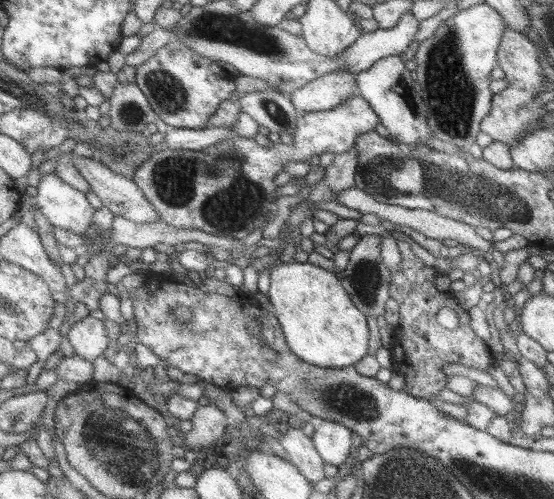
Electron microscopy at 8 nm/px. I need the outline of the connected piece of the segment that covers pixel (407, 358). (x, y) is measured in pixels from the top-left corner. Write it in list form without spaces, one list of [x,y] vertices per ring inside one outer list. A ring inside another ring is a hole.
[[[398,235],[397,245],[402,255],[401,269],[398,269],[397,273],[391,273],[391,281],[389,283],[389,295],[399,305],[399,325],[395,328],[395,334],[393,335],[393,342],[391,345],[391,361],[393,361],[392,370],[399,375],[405,377],[405,392],[413,397],[423,398],[424,400],[433,402],[433,396],[437,395],[441,389],[445,387],[448,382],[448,377],[443,372],[443,368],[448,364],[462,365],[466,368],[477,369],[481,372],[489,372],[495,363],[494,355],[486,345],[486,342],[477,337],[469,327],[469,315],[467,310],[463,310],[455,302],[451,293],[445,293],[437,290],[433,280],[438,276],[438,271],[424,264],[415,254],[412,252],[409,243],[402,240]],[[443,308],[453,309],[457,313],[459,318],[459,327],[457,329],[443,329],[439,323],[437,323],[437,313]]]

